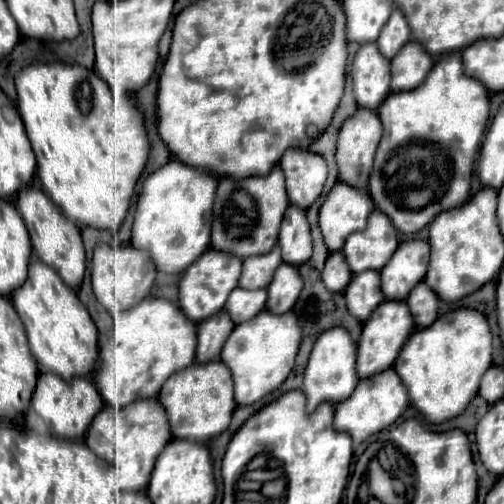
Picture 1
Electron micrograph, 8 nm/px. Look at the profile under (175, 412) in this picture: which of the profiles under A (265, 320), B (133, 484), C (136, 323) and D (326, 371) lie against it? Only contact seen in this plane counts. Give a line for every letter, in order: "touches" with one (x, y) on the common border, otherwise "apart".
A: touches (232, 379)
B: touches (166, 415)
C: touches (172, 375)
D: apart

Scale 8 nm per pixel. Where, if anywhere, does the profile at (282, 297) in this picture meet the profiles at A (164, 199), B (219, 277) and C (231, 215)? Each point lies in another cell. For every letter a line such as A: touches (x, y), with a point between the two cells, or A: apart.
A: apart
B: apart
C: apart

